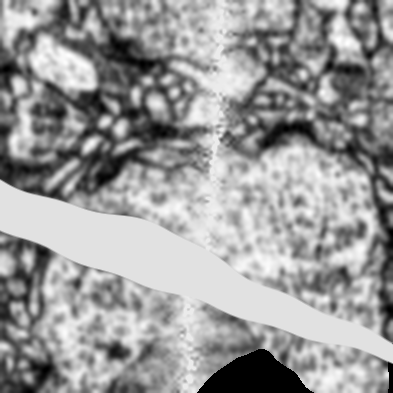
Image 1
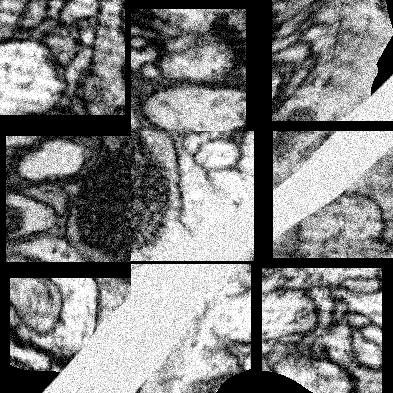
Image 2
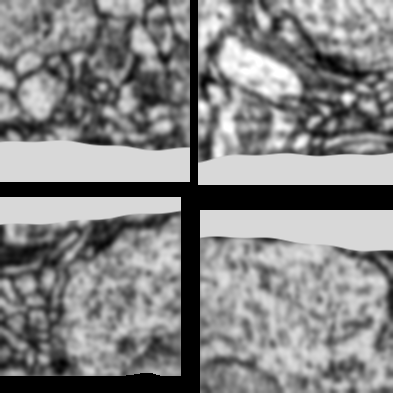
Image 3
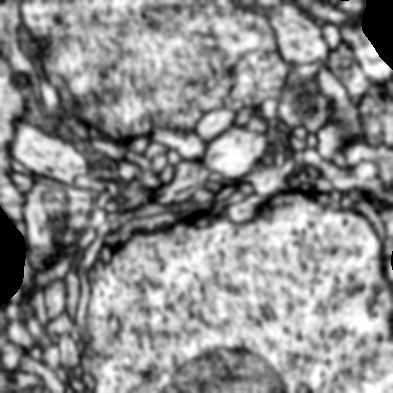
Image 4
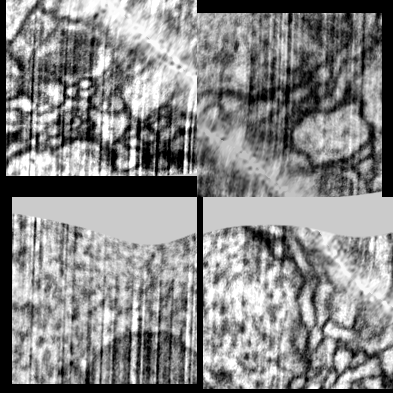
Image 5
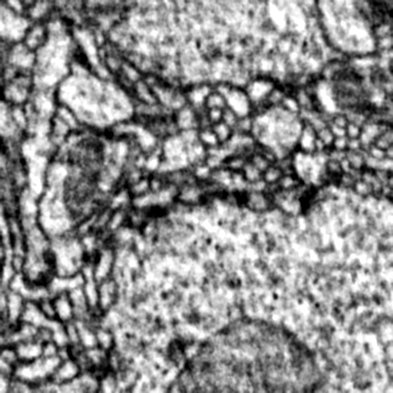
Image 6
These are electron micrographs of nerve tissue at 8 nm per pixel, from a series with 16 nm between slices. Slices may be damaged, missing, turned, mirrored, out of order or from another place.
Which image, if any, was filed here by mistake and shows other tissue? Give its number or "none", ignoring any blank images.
2

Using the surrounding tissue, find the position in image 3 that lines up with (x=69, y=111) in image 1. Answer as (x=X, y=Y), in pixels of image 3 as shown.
(x=274, y=114)

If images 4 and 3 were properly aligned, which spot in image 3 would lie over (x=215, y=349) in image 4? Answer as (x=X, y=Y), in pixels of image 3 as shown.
(x=225, y=360)

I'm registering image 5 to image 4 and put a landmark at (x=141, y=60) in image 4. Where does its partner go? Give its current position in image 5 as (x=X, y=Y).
(x=226, y=30)

